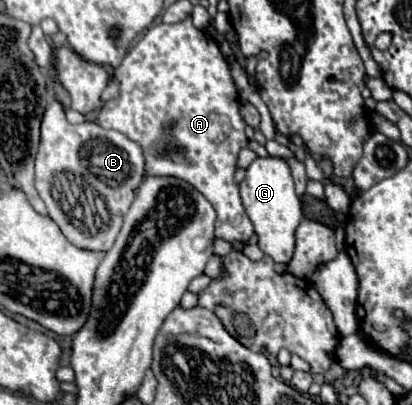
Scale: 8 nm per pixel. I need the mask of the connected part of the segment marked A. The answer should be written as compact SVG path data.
M191 18L149 28L147 34L123 58L123 64L115 70L115 76L121 82L121 96L103 106L99 112L99 126L119 130L129 140L135 140L143 148L145 172L149 176L173 176L197 188L217 212L215 238L247 244L253 236L253 224L241 204L235 172L237 156L249 140L245 136L245 122L239 114L239 94L237 88L233 88L235 82L221 50L217 58L217 48L217 42L203 30L195 28Z

